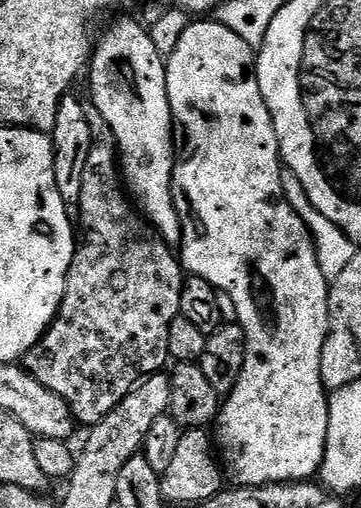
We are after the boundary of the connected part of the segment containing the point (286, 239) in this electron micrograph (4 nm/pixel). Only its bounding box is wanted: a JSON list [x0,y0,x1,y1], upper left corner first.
[166,18,329,488]

